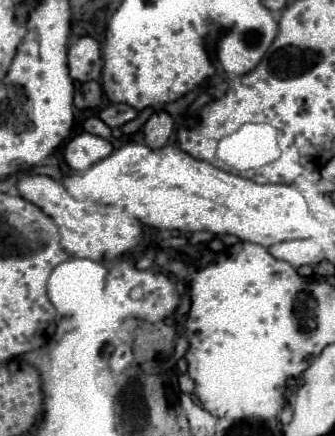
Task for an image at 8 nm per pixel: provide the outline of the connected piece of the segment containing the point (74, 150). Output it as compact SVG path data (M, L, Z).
M79 132L67 140L63 148L63 160L73 170L87 170L91 164L107 158L111 150L113 146L109 140L89 132Z

